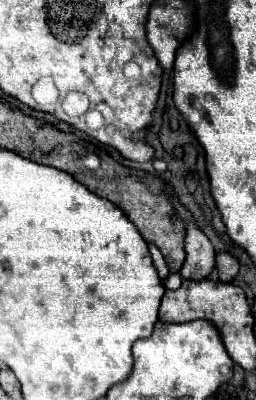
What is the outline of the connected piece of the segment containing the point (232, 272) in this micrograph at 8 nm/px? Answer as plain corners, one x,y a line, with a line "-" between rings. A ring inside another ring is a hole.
228,252
216,254
216,270
218,270
222,282
230,282
238,274
238,268
240,268
240,264

